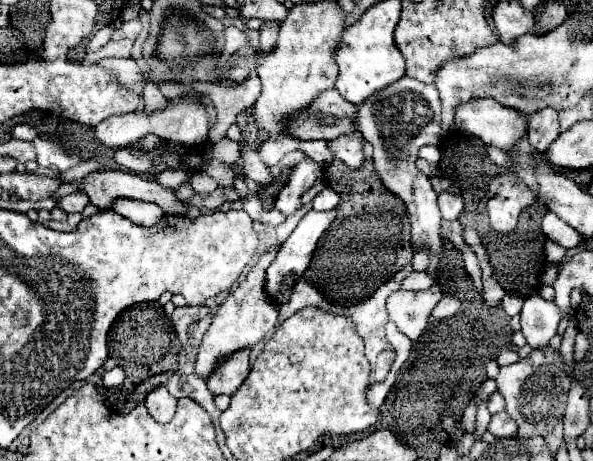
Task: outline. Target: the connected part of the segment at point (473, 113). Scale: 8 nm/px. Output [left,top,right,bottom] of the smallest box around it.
[455,98,527,152]

